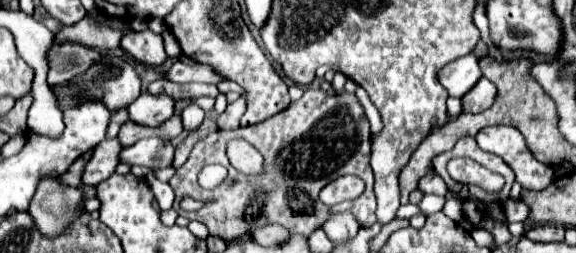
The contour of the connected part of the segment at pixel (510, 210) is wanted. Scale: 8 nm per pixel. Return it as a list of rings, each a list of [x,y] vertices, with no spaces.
[[[507,199],[503,209],[509,221],[527,221],[529,217],[529,207],[521,199]]]

